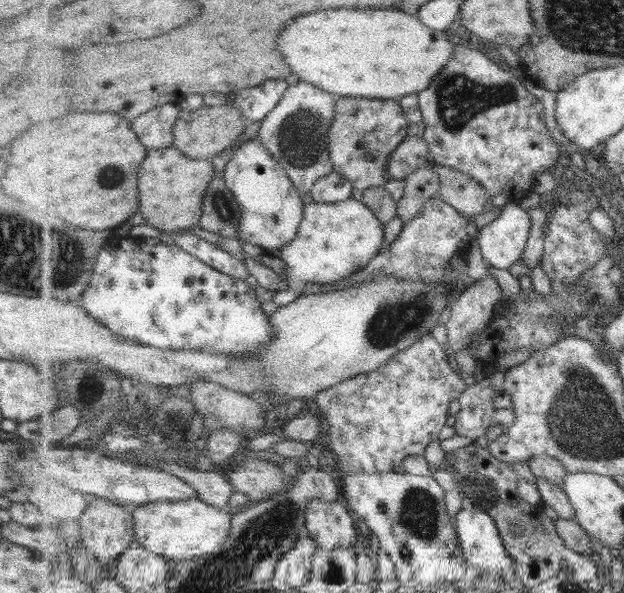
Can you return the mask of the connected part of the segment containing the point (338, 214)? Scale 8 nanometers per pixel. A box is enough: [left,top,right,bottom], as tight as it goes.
[279,198,384,294]

